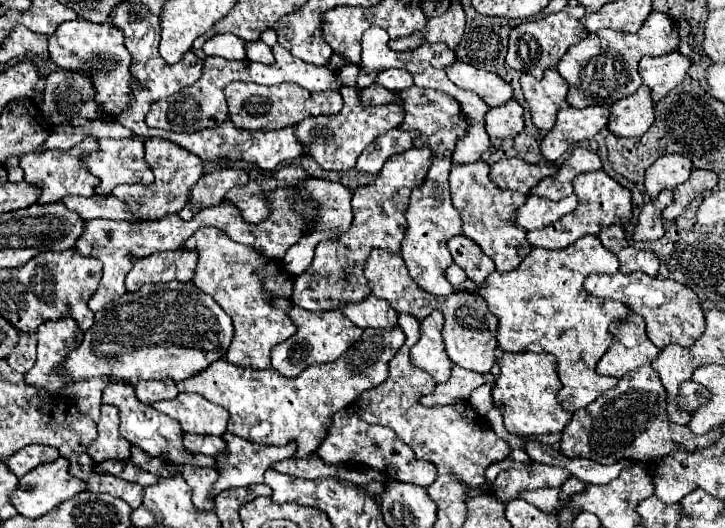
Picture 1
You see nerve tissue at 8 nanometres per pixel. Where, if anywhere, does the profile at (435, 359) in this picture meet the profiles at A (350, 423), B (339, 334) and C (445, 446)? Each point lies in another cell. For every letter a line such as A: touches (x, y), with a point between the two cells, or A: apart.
A: apart
B: apart
C: touches (411, 360)

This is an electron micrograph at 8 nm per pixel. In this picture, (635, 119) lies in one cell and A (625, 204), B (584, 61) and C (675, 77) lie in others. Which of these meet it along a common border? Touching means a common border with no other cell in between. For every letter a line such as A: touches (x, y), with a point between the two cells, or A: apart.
A: apart
B: touches (627, 96)
C: touches (650, 92)

